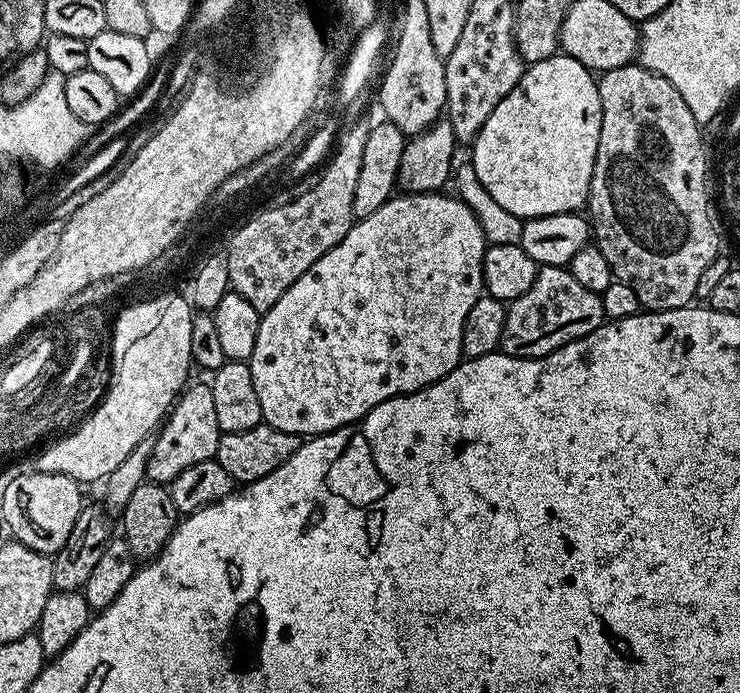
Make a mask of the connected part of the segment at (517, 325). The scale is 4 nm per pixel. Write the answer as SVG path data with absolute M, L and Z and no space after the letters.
M541 267L534 278L534 286L507 305L498 348L508 356L533 360L598 330L605 322L600 293L586 290L567 267Z

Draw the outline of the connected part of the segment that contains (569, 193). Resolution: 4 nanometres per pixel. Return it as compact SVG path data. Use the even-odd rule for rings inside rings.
M557 54L525 67L518 86L514 86L514 90L510 90L510 94L506 94L506 98L502 98L502 102L498 102L498 106L494 106L494 114L490 114L490 118L486 118L482 130L472 141L470 163L474 166L474 174L478 174L478 182L482 182L482 186L486 186L486 194L490 194L494 198L494 202L498 202L503 208L510 210L510 214L521 218L531 218L533 216L553 216L563 212L580 212L588 203L588 191L594 174L594 162L598 154L598 134L601 130L602 98L598 98L597 77L592 69L582 66L582 62L563 54Z

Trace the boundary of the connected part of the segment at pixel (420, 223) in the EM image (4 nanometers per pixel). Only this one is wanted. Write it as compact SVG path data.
M414 192L411 194L396 194L387 200L370 218L362 218L353 223L352 229L334 246L334 250L326 250L270 310L263 313L258 326L258 342L254 342L254 354L250 361L254 391L258 393L258 402L262 406L263 423L274 426L278 430L286 430L286 434L294 434L301 438L321 436L327 432L338 430L347 424L361 420L374 406L386 402L395 396L405 396L411 392L420 392L426 386L436 384L442 377L450 373L462 363L463 330L467 316L474 304L484 292L484 275L482 262L486 241L482 234L482 226L478 218L466 206L464 201L455 195L444 196L440 192Z

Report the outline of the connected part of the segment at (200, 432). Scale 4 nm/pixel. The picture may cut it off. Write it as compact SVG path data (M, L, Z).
M189 383L172 405L166 419L154 436L154 450L150 454L147 479L153 484L171 485L182 470L195 466L197 462L213 459L221 438L218 417L214 414L214 394L211 383Z

